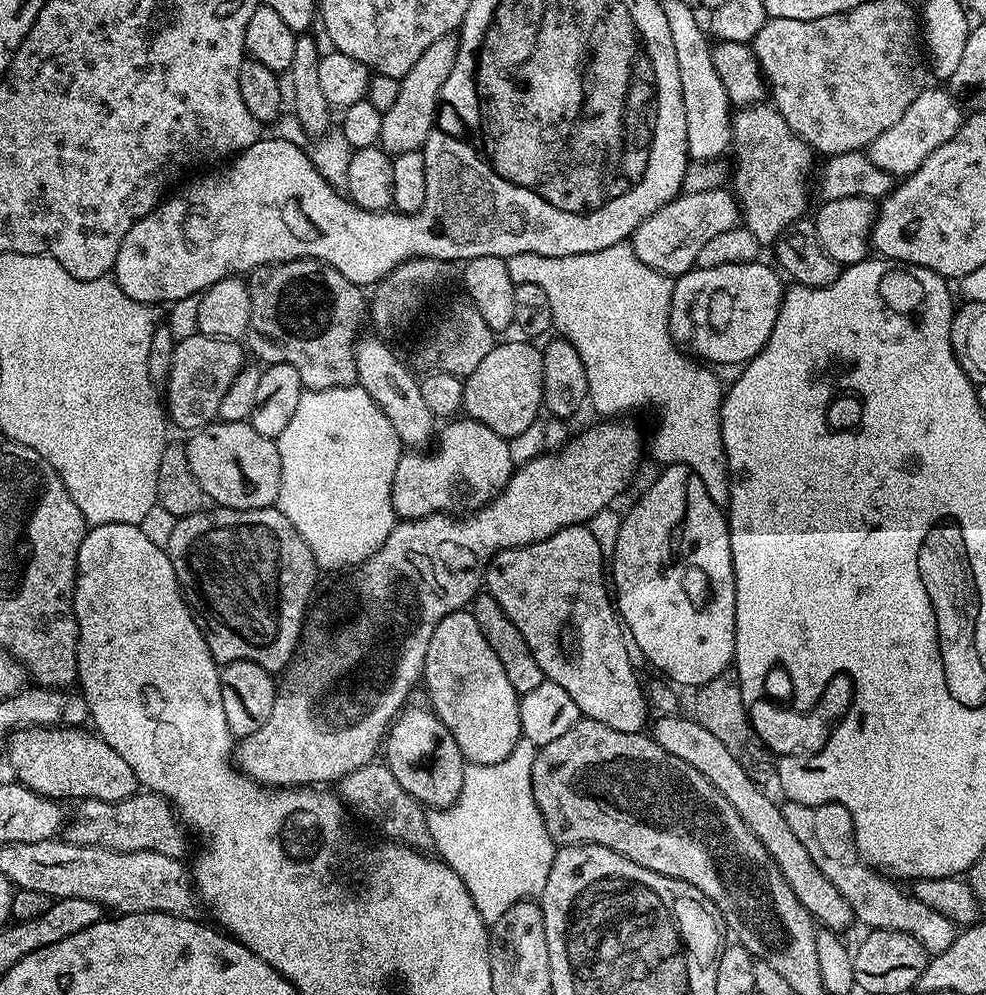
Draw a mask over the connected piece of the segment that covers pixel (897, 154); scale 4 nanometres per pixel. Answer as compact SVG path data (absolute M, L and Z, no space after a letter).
M926 88L889 130L884 130L874 139L868 146L866 154L879 169L886 170L894 178L903 178L916 172L918 166L938 146L949 141L963 123L964 116L960 114L959 108L952 99L953 95L949 91Z

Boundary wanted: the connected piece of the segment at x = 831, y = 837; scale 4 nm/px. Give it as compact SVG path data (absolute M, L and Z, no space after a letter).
M791 802L783 805L784 817L790 831L798 838L798 842L802 842L806 854L810 854L810 858L814 858L814 866L818 866L818 870L822 870L822 874L826 874L826 878L830 878L830 882L834 882L834 887L838 890L838 894L842 894L842 898L846 898L846 902L850 902L850 910L853 917L857 921L860 920L865 924L865 929L890 930L891 932L905 932L914 938L918 938L918 942L922 942L922 946L927 950L929 957L942 954L942 950L950 947L950 942L954 942L958 931L957 925L953 924L950 918L946 918L946 914L938 914L938 910L930 910L930 906L918 902L918 898L914 898L907 891L904 892L899 883L895 879L881 876L875 872L869 864L865 864L856 853L856 840L852 837L852 819L850 818L850 810L846 810L846 806L841 804L793 804Z

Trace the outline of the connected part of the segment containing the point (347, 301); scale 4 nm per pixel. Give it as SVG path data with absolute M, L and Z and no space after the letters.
M275 260L247 273L246 283L250 290L250 326L246 344L251 355L253 352L258 359L264 360L265 365L294 366L309 392L346 388L357 383L356 341L362 332L360 323L366 320L366 292L361 285L350 282L321 260Z

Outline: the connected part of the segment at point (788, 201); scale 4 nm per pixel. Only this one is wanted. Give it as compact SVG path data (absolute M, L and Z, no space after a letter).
M761 102L733 115L730 152L736 155L736 165L730 168L730 188L740 206L743 227L758 238L760 245L775 245L781 233L807 213L812 148L786 126L786 120L771 103Z

